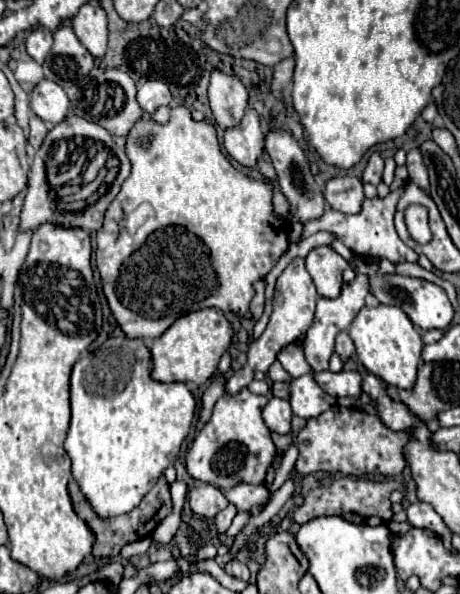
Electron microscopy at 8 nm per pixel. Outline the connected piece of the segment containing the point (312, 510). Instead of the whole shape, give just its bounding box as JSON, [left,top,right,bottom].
[292,477,404,525]

